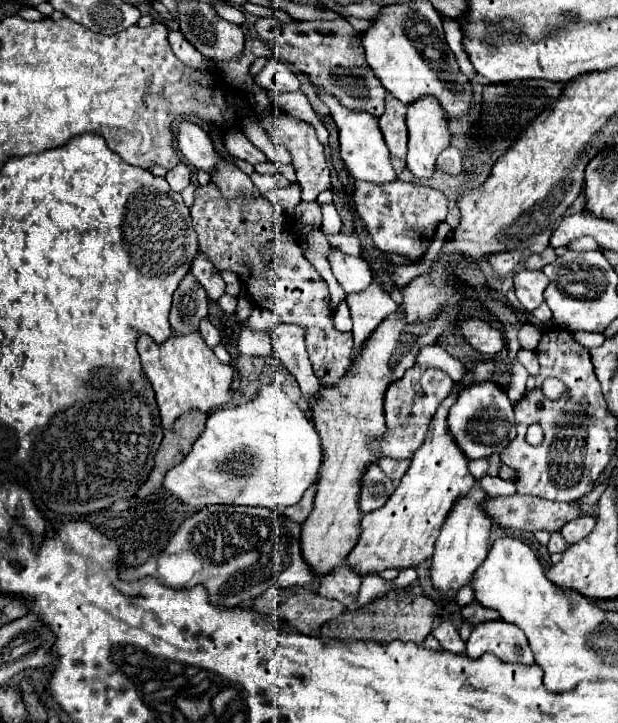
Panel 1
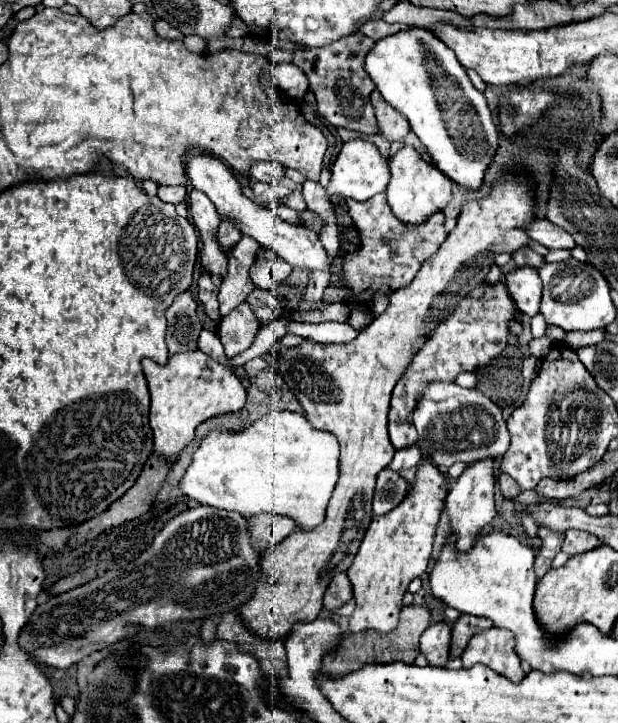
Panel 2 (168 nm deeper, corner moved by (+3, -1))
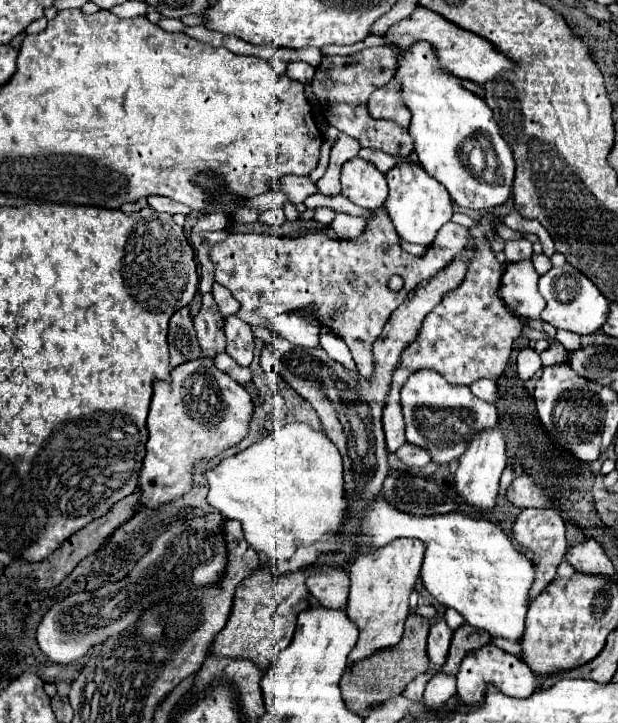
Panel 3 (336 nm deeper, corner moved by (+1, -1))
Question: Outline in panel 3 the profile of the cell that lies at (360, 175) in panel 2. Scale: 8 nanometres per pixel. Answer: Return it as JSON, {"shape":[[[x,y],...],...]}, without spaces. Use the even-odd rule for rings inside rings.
{"shape":[[[354,157],[342,167],[342,193],[360,207],[378,209],[388,197],[386,177],[372,163]]]}

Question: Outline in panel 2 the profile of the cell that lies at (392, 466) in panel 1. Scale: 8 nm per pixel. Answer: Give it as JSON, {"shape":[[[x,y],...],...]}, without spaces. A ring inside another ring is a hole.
{"shape":[[[410,445],[406,449],[398,449],[394,453],[394,459],[392,463],[388,465],[390,471],[404,471],[404,469],[410,469],[410,467],[416,467],[422,459],[422,451],[418,449],[418,445]]]}

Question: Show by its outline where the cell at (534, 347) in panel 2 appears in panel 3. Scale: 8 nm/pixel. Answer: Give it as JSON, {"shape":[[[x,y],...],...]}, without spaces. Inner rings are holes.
{"shape":[[[556,343],[556,345],[550,345],[544,353],[540,353],[540,357],[542,357],[544,367],[546,365],[558,365],[558,363],[566,363],[568,351],[560,343]]]}

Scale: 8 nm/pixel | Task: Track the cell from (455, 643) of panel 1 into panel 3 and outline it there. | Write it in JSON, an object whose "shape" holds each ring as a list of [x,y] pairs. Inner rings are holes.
{"shape":[[[444,619],[436,621],[430,627],[430,635],[428,635],[428,657],[432,661],[432,665],[442,667],[450,649],[450,641],[452,641],[452,629],[446,625]]]}

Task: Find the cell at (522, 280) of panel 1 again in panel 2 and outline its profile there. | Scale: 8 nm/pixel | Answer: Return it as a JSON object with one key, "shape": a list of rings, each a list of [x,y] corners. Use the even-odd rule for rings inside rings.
{"shape":[[[516,267],[506,275],[506,289],[522,313],[526,313],[528,317],[534,317],[538,313],[542,295],[542,281],[538,277],[538,269]]]}

